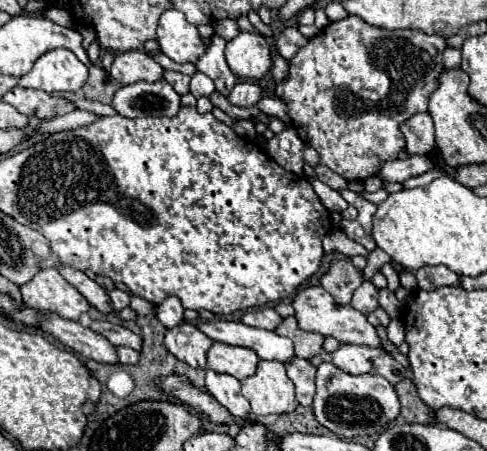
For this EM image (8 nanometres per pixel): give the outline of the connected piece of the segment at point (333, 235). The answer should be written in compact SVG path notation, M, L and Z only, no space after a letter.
M331 230L325 238L323 238L323 250L325 252L341 252L345 256L355 256L355 254L361 254L361 256L369 256L369 250L365 250L361 244L357 244L355 240L347 238L341 230Z

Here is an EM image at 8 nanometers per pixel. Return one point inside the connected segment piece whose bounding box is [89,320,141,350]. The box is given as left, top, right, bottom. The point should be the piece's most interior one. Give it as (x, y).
(118, 336)

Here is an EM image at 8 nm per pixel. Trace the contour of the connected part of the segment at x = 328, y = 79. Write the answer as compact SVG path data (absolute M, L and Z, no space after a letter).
M347 16L345 20L331 22L295 54L289 62L287 78L277 84L275 92L287 104L291 124L299 132L299 138L319 152L321 164L347 180L365 180L377 174L381 160L395 160L405 148L399 124L427 110L429 96L437 88L437 78L443 70L445 46L445 38L439 34L385 30L367 24L359 16Z

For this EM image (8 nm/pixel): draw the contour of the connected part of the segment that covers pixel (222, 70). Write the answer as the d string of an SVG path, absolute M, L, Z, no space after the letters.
M213 38L211 46L207 48L207 52L195 62L197 70L207 74L213 82L215 82L215 88L217 92L221 92L223 96L229 96L237 78L235 74L231 72L227 60L225 60L225 40L223 38Z

